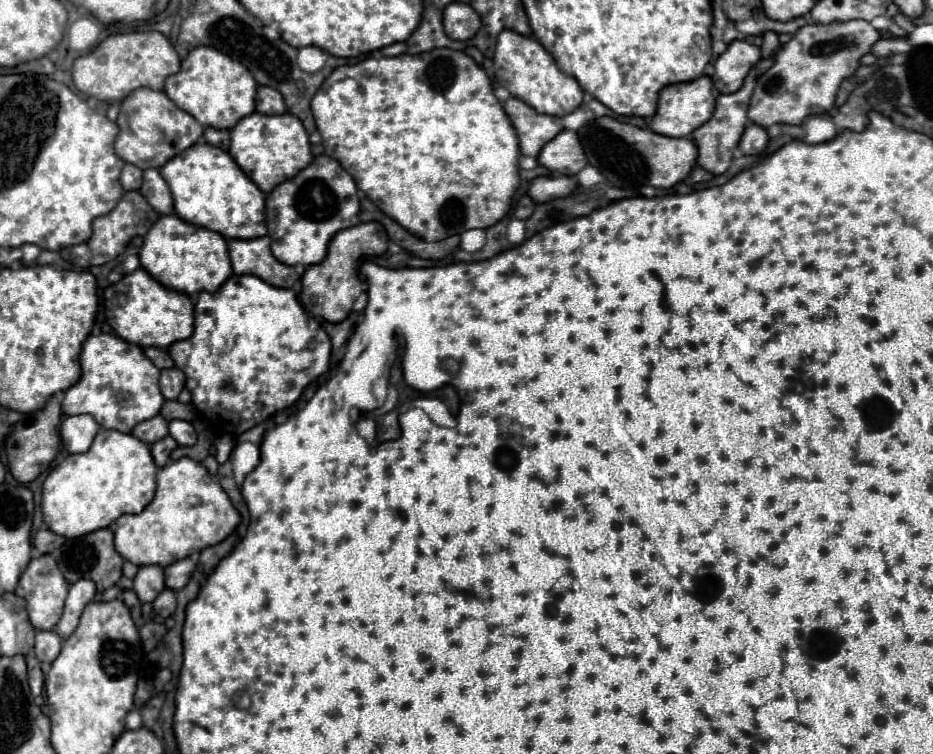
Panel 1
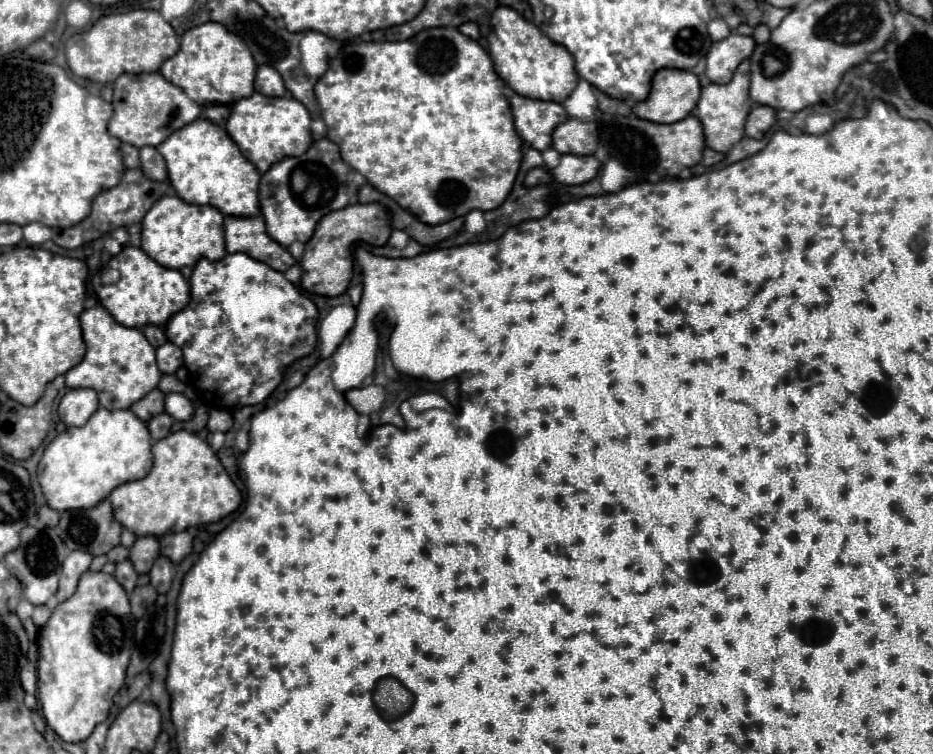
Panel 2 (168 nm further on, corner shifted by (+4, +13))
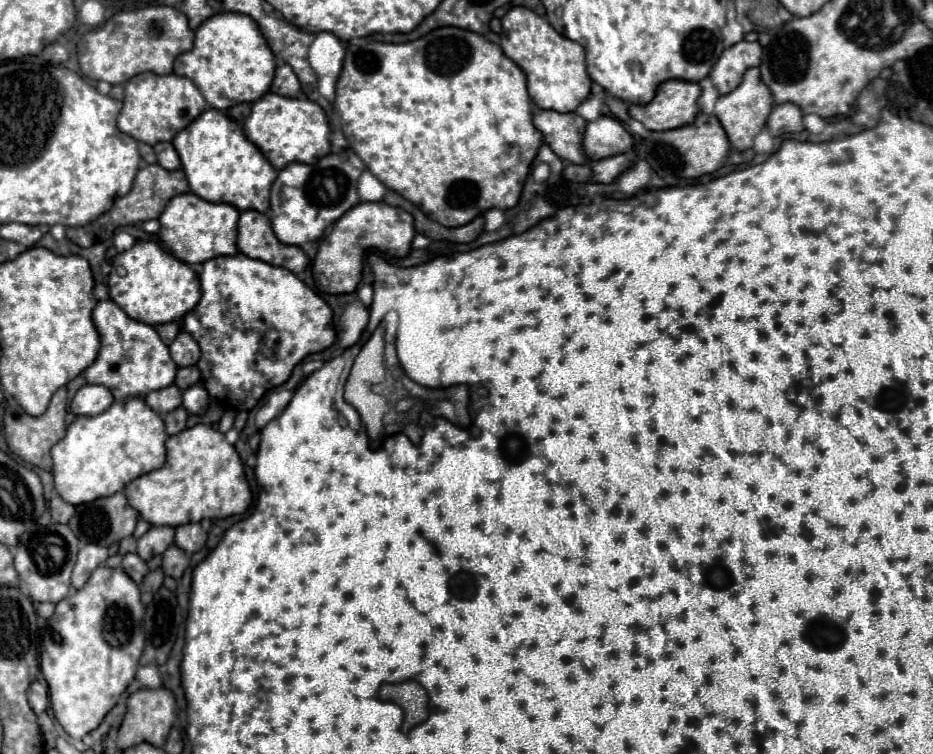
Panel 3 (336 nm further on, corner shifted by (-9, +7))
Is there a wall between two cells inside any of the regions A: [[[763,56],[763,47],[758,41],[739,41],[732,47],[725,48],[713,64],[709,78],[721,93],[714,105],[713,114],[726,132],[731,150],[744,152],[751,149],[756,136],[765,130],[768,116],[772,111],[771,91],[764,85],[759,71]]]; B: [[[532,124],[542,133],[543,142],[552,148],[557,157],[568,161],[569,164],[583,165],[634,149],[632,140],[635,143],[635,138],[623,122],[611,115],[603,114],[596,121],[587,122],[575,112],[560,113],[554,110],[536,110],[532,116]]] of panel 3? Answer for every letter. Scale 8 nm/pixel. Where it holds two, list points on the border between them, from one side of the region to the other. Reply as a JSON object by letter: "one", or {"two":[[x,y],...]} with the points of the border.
{"A":{"two":[[758,68],[751,66],[743,74],[741,81],[730,92],[721,95]]},"B":{"two":[[587,122],[581,136],[581,146],[583,153],[589,161]]}}

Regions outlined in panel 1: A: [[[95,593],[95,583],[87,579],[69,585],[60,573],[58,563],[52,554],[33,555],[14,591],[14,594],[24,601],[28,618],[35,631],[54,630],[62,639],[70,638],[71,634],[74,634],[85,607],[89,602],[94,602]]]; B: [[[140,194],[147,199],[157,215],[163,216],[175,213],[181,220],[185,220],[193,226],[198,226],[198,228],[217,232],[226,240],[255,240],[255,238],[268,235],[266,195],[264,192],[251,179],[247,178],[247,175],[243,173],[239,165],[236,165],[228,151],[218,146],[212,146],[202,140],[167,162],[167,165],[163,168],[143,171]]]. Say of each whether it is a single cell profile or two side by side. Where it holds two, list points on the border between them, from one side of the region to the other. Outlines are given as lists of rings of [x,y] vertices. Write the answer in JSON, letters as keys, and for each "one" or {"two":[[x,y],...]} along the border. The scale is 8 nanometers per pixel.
{"A":{"two":[[70,585],[62,614],[53,627],[54,629]]},"B":{"two":[[159,169],[158,171],[171,194],[174,212]]}}

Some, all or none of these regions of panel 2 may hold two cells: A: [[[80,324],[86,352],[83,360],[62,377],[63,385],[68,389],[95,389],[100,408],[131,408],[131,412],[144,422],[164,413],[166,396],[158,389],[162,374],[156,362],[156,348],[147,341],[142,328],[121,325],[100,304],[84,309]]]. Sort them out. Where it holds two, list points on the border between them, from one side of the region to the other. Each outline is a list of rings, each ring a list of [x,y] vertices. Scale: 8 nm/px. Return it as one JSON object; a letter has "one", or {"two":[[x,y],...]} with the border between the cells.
{"A":{"two":[[157,388],[149,390],[135,400],[130,407]]}}

